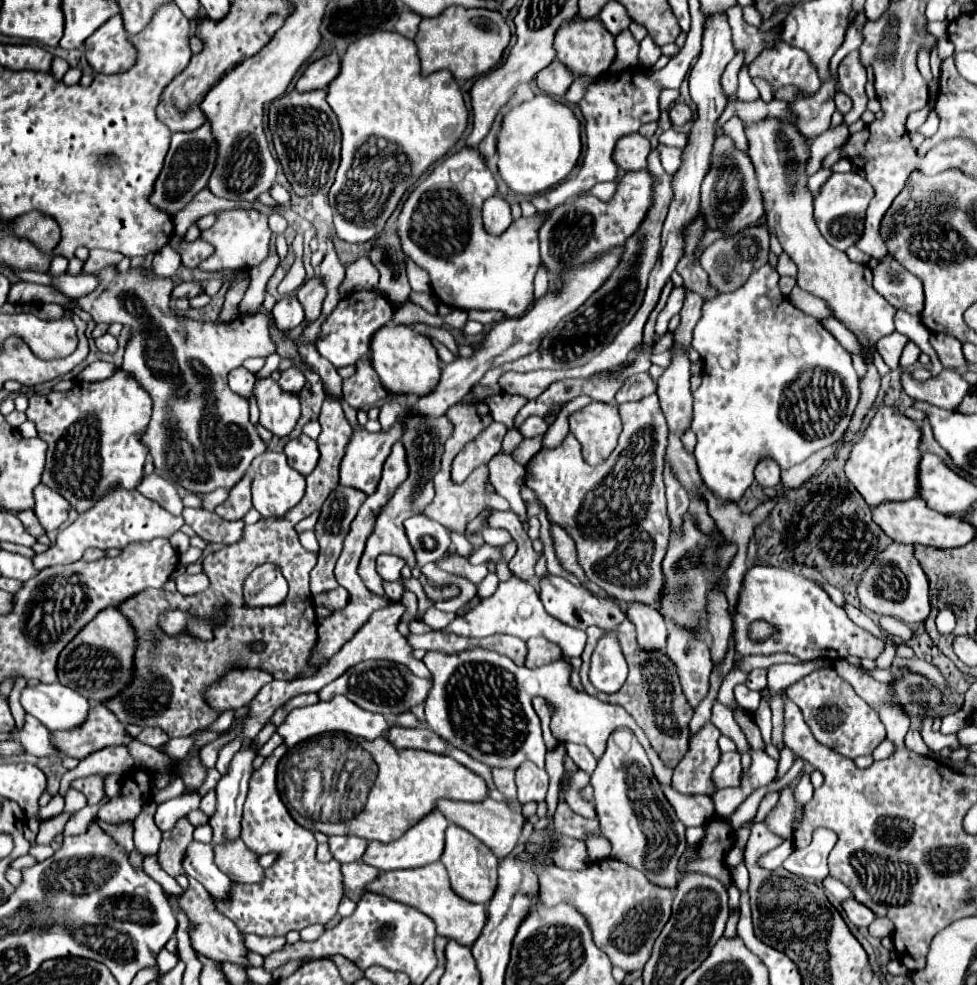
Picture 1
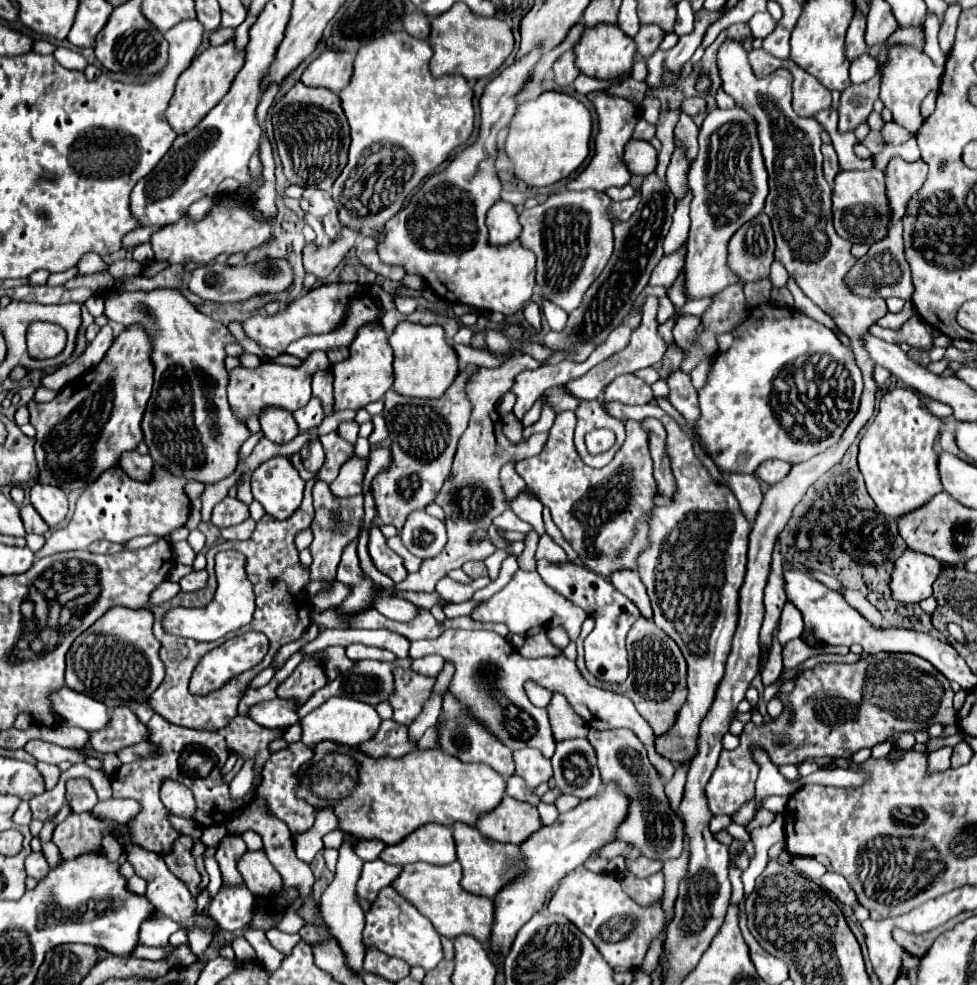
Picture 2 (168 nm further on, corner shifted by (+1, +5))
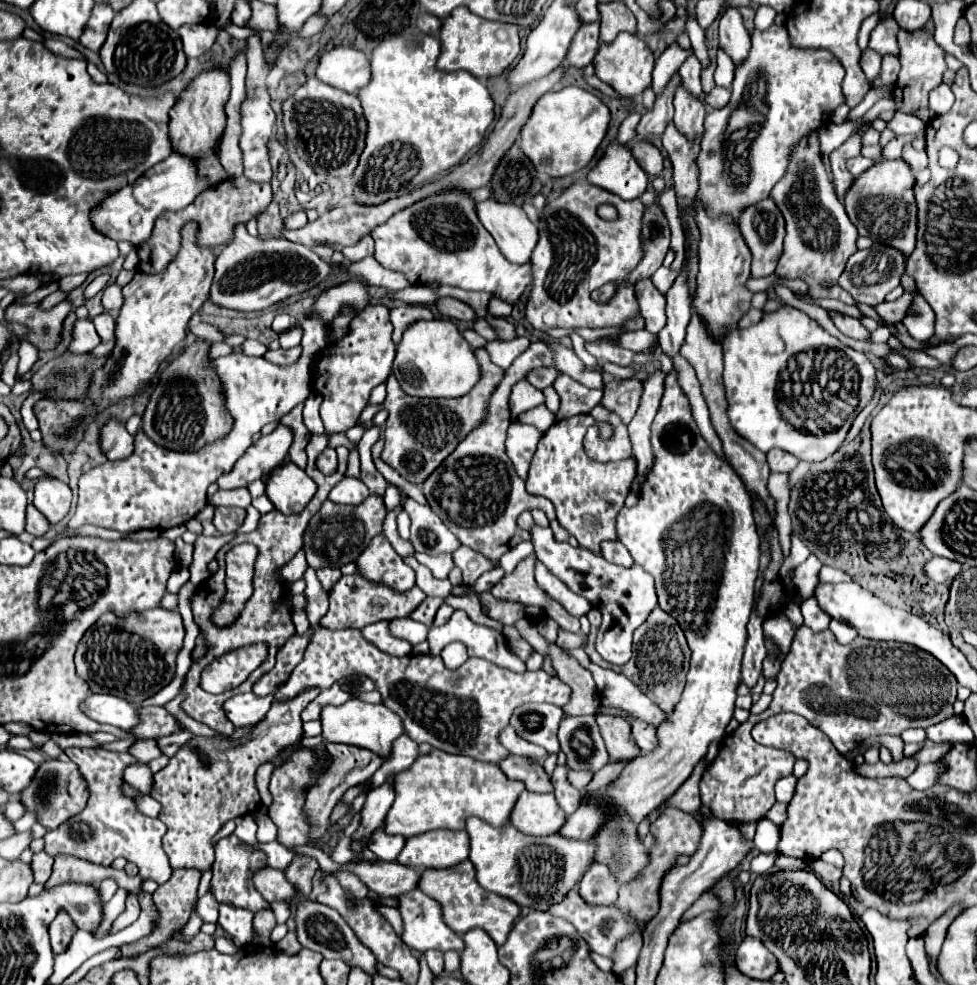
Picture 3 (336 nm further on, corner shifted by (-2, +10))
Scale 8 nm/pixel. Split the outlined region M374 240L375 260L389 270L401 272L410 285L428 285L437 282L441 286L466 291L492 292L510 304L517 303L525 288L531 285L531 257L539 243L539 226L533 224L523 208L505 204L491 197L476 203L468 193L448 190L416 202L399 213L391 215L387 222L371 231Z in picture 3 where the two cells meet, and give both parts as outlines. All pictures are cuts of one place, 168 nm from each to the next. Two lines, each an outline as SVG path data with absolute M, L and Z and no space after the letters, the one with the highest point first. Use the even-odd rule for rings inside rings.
M448 190L442 194L431 195L416 202L399 213L391 215L387 222L379 224L371 231L374 240L375 260L389 270L401 272L410 285L428 285L437 282L441 286L460 288L466 291L492 292L510 304L517 303L525 288L531 285L532 272L530 263L513 264L504 258L485 226L479 222L475 213L476 202L468 193Z
M490 197L476 203L475 213L477 213L479 222L485 226L491 237L495 239L497 247L508 262L519 265L530 263L535 247L539 243L539 226L531 222L523 208L515 204L497 202Z

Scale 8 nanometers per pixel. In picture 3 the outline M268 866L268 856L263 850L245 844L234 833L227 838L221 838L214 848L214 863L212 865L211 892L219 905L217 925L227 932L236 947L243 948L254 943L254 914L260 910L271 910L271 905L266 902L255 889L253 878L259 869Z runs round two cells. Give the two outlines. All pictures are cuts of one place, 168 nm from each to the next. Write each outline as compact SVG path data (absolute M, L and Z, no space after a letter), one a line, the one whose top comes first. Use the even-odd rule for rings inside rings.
M234 833L227 838L221 838L214 848L214 863L212 865L211 892L218 904L227 904L243 908L256 914L260 910L271 910L271 905L266 902L255 889L253 878L259 869L268 866L268 856L263 850L245 844Z
M219 905L217 925L227 932L236 947L243 948L247 944L254 943L254 915L251 911L229 906Z

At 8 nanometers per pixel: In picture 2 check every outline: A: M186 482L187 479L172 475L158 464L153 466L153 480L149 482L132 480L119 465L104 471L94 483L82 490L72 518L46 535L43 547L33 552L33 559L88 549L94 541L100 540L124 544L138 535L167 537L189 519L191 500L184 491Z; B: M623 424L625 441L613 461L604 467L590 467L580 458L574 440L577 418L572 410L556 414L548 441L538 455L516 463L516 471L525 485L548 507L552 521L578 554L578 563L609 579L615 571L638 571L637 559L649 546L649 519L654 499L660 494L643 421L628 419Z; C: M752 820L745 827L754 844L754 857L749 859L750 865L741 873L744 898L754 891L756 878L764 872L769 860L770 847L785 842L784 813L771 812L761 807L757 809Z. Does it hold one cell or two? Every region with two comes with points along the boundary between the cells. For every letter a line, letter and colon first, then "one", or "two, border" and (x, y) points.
A: one
B: one
C: two, border (779, 813), (769, 824), (756, 826), (750, 833)

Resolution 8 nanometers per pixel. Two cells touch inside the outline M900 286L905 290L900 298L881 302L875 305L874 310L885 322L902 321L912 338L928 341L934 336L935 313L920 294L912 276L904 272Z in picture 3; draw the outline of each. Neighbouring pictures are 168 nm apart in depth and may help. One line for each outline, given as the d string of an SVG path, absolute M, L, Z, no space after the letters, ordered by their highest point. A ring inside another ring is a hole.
M904 272L900 286L905 291L911 291L912 295L914 295L910 309L907 309L906 318L902 318L902 324L905 325L912 338L928 341L934 336L935 313L929 303L926 302L925 297L920 294L912 276Z
M905 291L903 295L895 301L884 301L875 305L875 309L879 317L885 322L901 322L902 318L906 318L907 309L910 309L911 301L914 295L911 291Z

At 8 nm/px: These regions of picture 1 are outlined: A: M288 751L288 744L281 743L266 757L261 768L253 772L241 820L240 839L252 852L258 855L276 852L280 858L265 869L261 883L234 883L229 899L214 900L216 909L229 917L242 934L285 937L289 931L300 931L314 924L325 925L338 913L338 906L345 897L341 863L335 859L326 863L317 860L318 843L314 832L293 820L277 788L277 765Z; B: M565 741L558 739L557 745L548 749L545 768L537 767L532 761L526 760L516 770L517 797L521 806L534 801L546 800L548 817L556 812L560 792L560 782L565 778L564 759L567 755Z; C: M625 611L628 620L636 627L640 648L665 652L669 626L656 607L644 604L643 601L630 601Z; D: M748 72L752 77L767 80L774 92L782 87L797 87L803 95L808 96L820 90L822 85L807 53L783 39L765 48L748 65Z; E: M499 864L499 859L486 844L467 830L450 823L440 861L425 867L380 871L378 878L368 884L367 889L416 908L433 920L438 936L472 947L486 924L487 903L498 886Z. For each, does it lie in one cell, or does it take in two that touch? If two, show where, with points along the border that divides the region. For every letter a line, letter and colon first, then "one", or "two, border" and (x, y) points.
A: one
B: two, border (544, 769), (548, 776), (546, 799)
C: one
D: one
E: two, border (440, 860), (446, 869), (452, 889), (459, 896), (469, 901), (486, 905)

